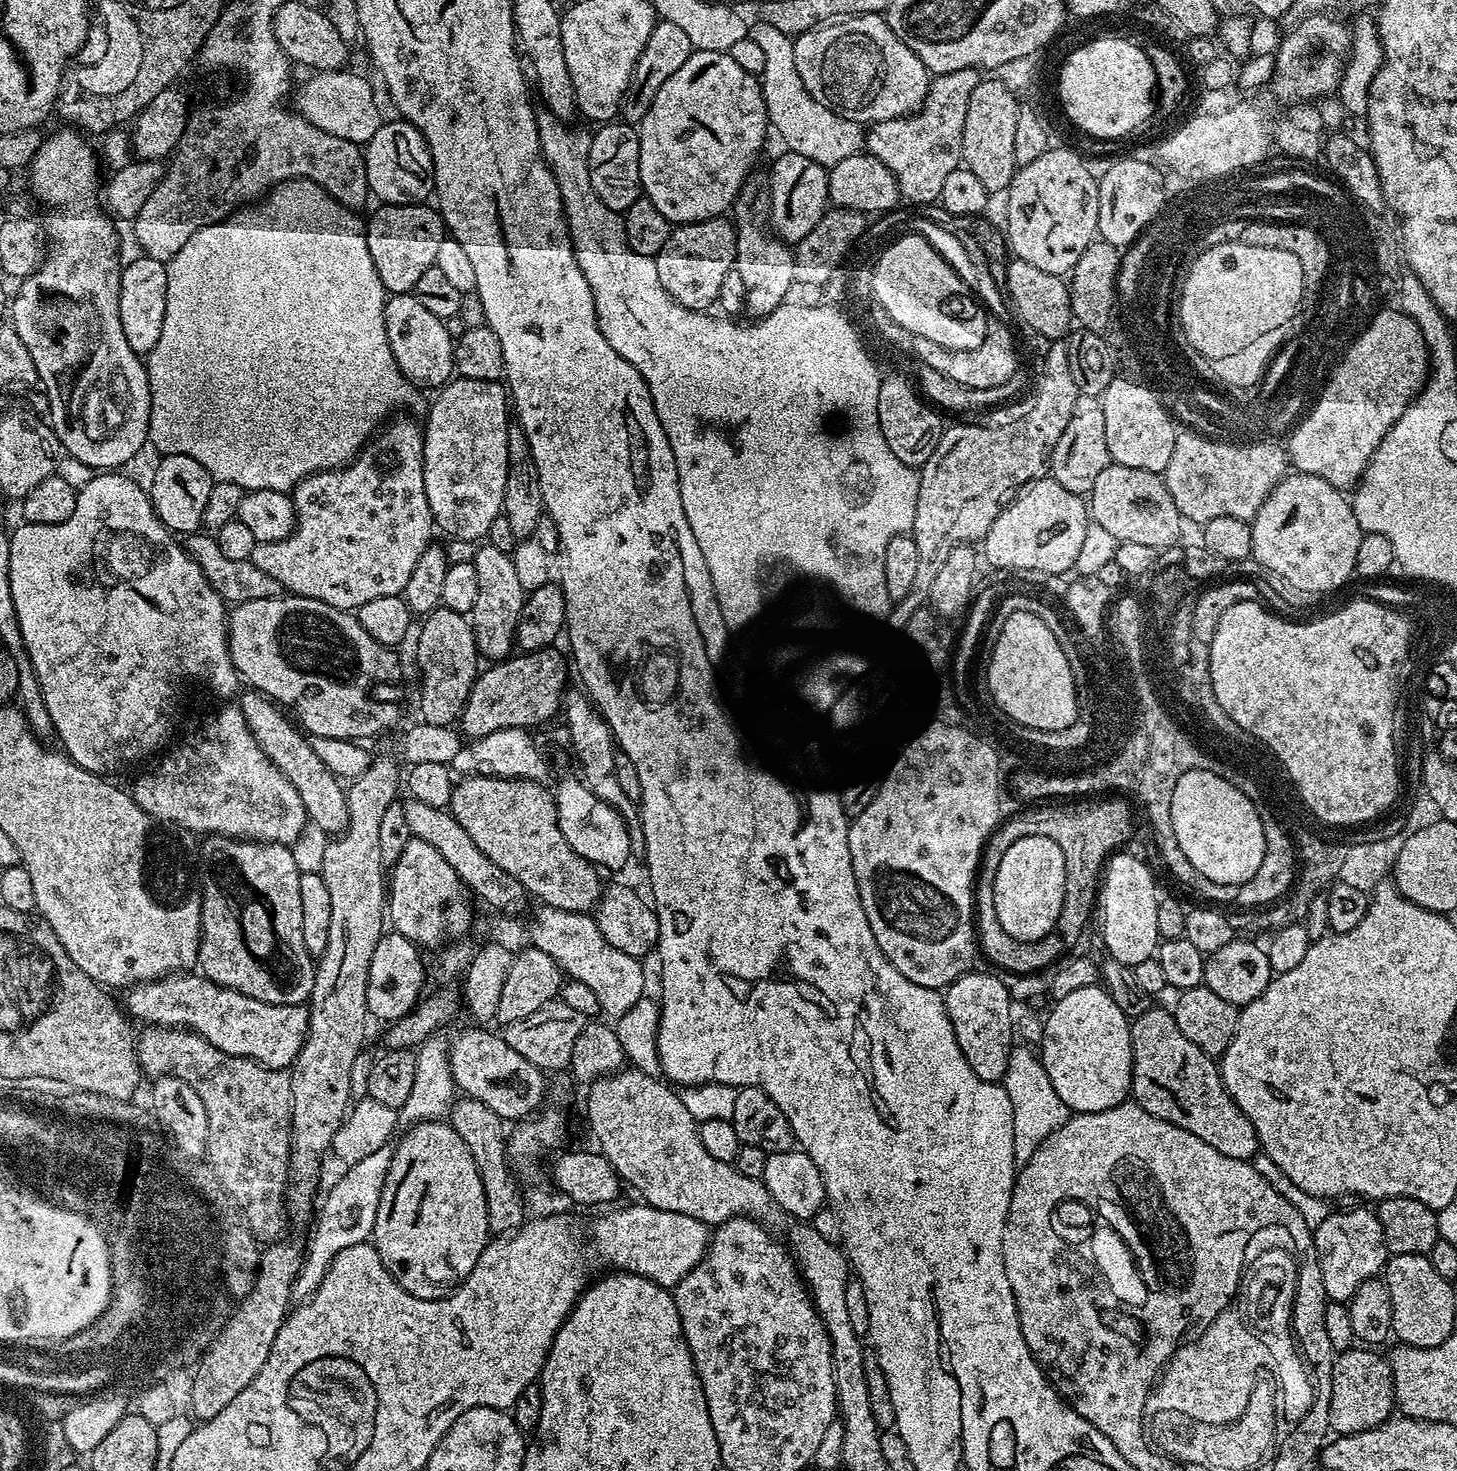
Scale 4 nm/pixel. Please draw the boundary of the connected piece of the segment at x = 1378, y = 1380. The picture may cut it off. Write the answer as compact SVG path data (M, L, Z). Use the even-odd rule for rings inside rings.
M1353 1346L1332 1361L1328 1426L1333 1433L1345 1436L1377 1428L1393 1415L1396 1395L1392 1371L1387 1359L1368 1346Z

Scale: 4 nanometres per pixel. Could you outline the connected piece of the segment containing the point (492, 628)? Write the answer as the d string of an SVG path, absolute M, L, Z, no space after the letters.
M484 542L477 547L472 565L474 570L478 570L478 599L474 601L474 610L470 613L476 651L481 657L489 656L489 661L499 662L513 651L518 618L522 614L526 593L522 582L518 582L511 555L494 550L492 544Z

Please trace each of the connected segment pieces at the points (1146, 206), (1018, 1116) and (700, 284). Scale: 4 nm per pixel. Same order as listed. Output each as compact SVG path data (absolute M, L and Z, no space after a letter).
M1144 158L1116 160L1104 173L1099 173L1098 236L1106 242L1124 243L1135 239L1137 228L1160 208L1160 180L1152 168L1145 167Z
M1013 1047L1002 1083L1006 1094L1010 1094L1010 1106L1014 1106L1014 1154L1017 1165L1022 1166L1054 1130L1068 1121L1070 1109L1054 1094L1044 1064L1033 1049L1031 1052L1028 1048Z
M728 218L699 220L693 224L677 224L673 227L666 246L654 257L658 278L670 294L686 306L689 312L703 312L719 301L722 282L726 274L734 271L736 262L736 229Z

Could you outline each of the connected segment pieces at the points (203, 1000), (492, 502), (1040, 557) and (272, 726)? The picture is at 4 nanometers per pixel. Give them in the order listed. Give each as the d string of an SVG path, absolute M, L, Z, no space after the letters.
M169 974L160 980L151 980L127 989L126 996L128 996L126 1011L129 1017L137 1021L138 1019L145 1020L143 1023L148 1026L187 1028L198 1033L202 1038L206 1038L210 1046L218 1046L218 1050L226 1054L257 1060L260 1064L265 1064L267 1068L291 1069L296 1061L298 1050L302 1050L308 1033L307 1003L267 1004L258 1002L258 998L250 998L246 994L238 994L234 990L218 986L212 980L207 980L203 974Z
M465 376L455 377L450 380L439 389L439 392L435 396L437 396L437 398L433 402L428 412L426 422L424 421L422 428L424 433L423 482L425 483L426 500L430 505L433 523L439 531L441 529L444 533L448 534L447 537L450 537L451 539L456 538L475 543L481 541L484 537L487 537L490 525L494 522L494 518L501 515L501 512L503 511L506 472L509 469L510 417L508 417L508 412L510 413L510 396L507 387L501 381L466 378Z
M1051 478L1034 480L1025 484L998 514L998 518L994 518L982 541L982 556L996 568L1017 568L1020 572L1049 572L1052 576L1059 572L1071 573L1076 567L1076 559L1082 550L1082 541L1086 538L1089 523L1090 513L1085 497L1066 490L1066 486L1058 486L1058 482Z
M247 691L239 693L238 707L242 710L261 750L267 754L270 762L274 762L274 766L278 766L278 770L282 770L282 774L286 774L286 778L290 778L290 786L298 790L298 798L302 798L302 806L306 810L311 827L332 832L328 834L343 832L348 824L348 798L345 785L327 768L325 762L314 754L314 750L308 745L308 736L273 701L262 692Z

